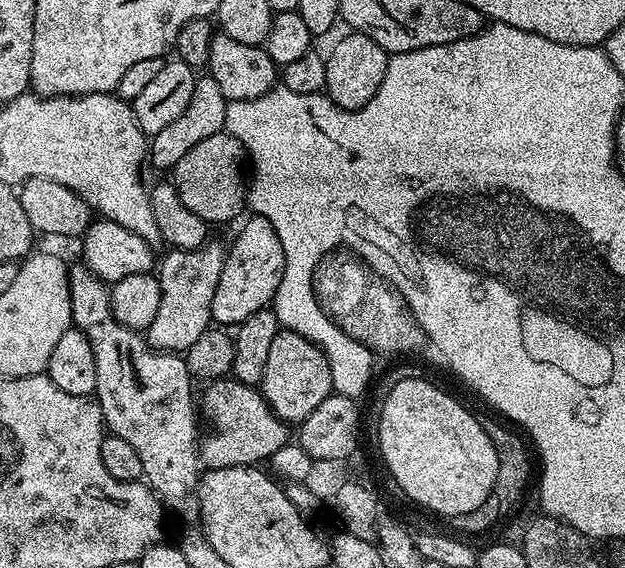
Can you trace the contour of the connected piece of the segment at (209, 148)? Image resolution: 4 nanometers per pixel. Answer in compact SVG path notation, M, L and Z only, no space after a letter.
M226 130L215 133L215 137L207 137L205 140L199 141L199 145L193 146L180 159L179 165L175 165L171 169L171 182L179 193L179 201L184 207L191 209L191 213L195 213L195 217L199 217L204 223L210 225L229 223L247 207L247 152L245 147Z

